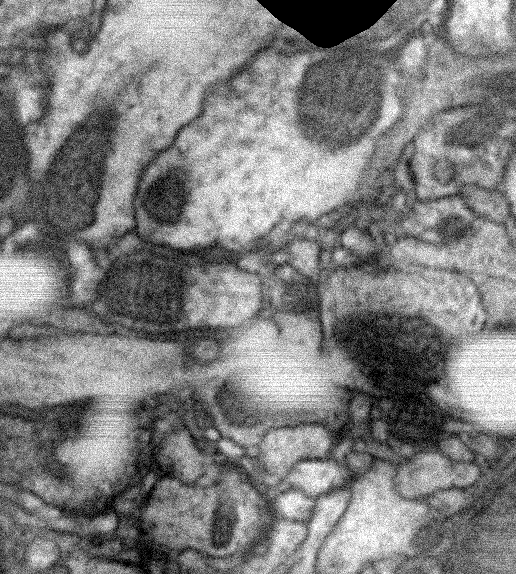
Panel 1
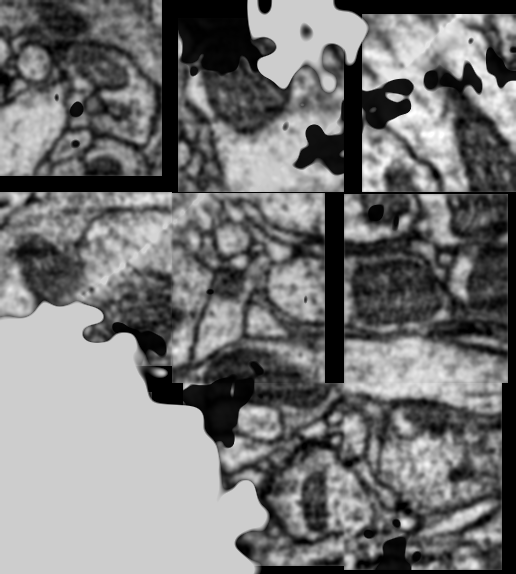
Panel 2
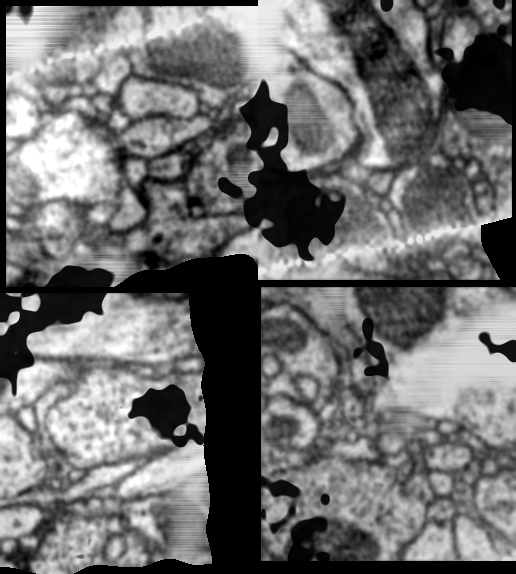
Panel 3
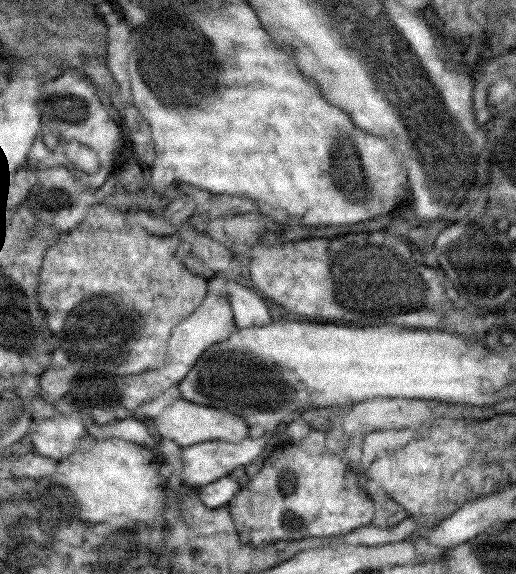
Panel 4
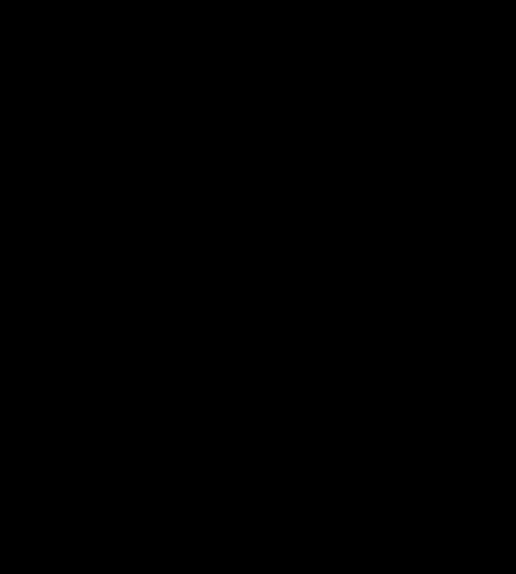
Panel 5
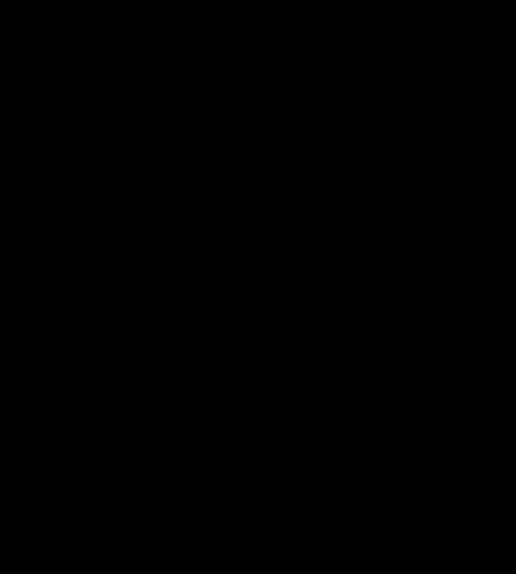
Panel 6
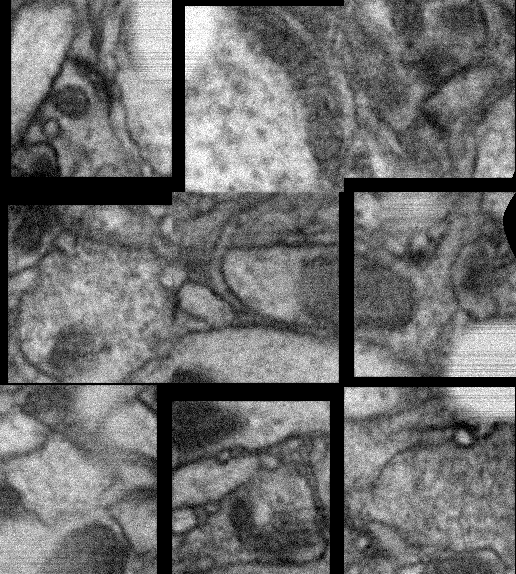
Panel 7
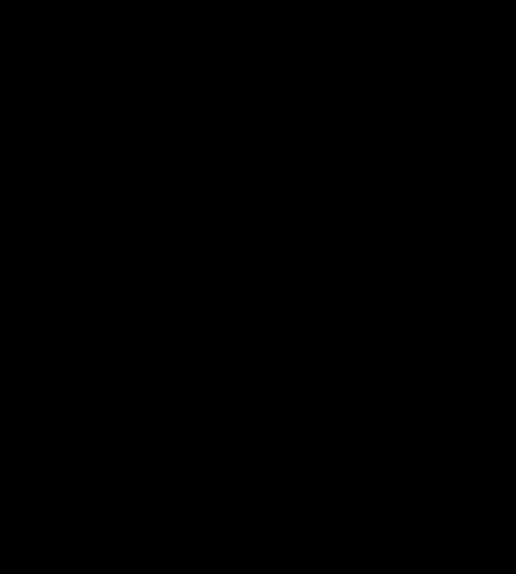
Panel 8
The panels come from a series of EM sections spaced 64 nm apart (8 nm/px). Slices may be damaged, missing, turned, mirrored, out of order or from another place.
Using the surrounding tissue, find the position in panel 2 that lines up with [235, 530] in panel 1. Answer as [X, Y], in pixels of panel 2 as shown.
[301, 511]

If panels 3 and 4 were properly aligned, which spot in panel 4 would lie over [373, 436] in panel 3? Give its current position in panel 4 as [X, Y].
[154, 210]

